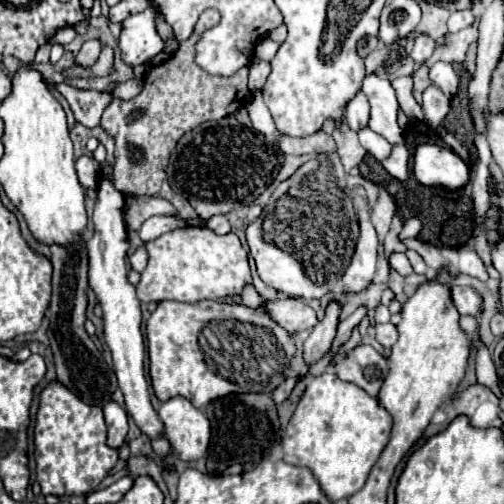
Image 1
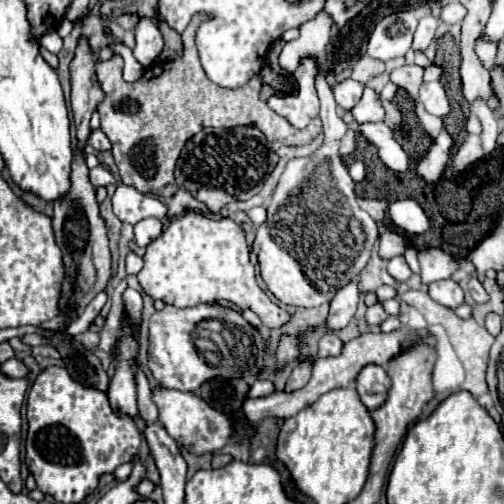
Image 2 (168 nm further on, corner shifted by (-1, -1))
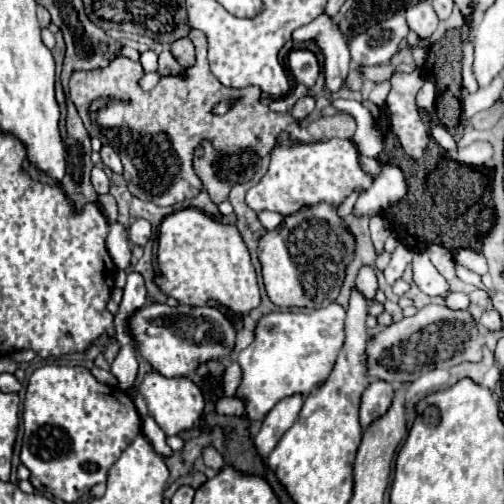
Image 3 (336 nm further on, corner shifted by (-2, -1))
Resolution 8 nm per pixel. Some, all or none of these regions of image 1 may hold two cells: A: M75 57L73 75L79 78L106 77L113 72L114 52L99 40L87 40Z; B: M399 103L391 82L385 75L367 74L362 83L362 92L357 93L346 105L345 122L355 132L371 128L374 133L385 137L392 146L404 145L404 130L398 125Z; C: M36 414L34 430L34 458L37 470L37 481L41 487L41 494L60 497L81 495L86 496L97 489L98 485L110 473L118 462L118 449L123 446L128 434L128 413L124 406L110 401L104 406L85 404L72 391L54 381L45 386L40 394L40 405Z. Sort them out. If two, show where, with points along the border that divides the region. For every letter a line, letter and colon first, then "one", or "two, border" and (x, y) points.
A: two, border (102, 46), (94, 63), (88, 67), (75, 65)
B: two, border (362, 91), (369, 106), (368, 127)
C: two, border (101, 407), (106, 426), (105, 441), (117, 450)

